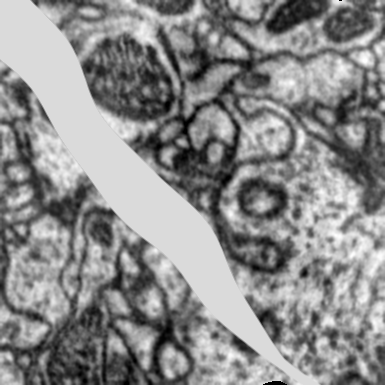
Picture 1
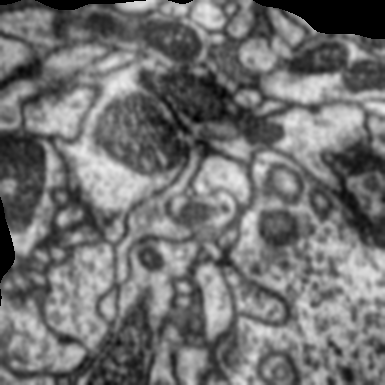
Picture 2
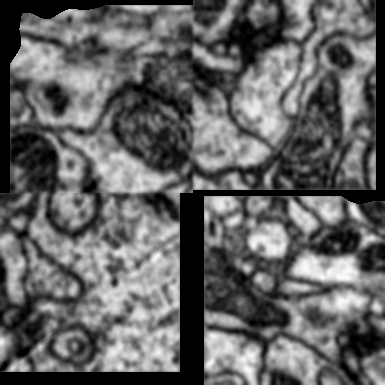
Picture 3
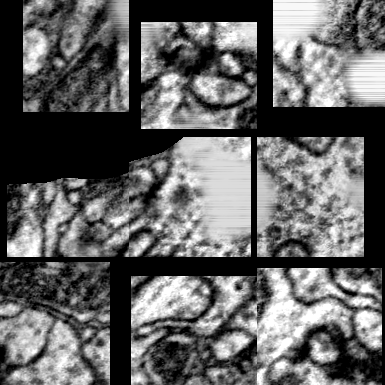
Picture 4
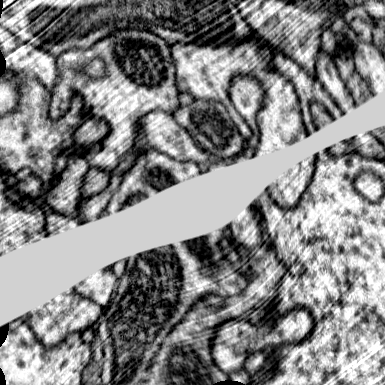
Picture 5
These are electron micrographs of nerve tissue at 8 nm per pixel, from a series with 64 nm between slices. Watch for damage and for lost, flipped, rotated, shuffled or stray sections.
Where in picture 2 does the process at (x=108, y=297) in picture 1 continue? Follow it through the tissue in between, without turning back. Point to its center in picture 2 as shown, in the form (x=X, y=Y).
(x=170, y=332)

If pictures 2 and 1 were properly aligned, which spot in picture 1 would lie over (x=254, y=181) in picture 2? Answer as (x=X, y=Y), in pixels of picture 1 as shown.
(x=245, y=130)

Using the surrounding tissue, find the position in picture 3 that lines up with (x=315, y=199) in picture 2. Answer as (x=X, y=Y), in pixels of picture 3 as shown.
(x=326, y=383)

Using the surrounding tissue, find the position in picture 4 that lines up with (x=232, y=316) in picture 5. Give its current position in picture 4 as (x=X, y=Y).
(x=195, y=88)

